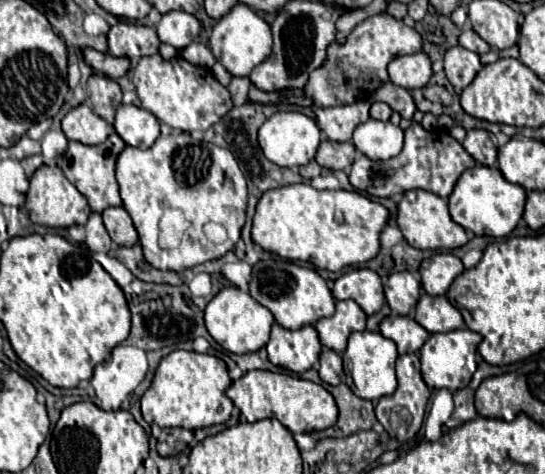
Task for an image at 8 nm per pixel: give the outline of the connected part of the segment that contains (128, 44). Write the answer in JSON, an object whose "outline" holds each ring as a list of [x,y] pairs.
{"outline":[[[119,21],[107,33],[109,39],[109,53],[115,57],[143,57],[155,55],[159,49],[159,37],[153,27]]]}

